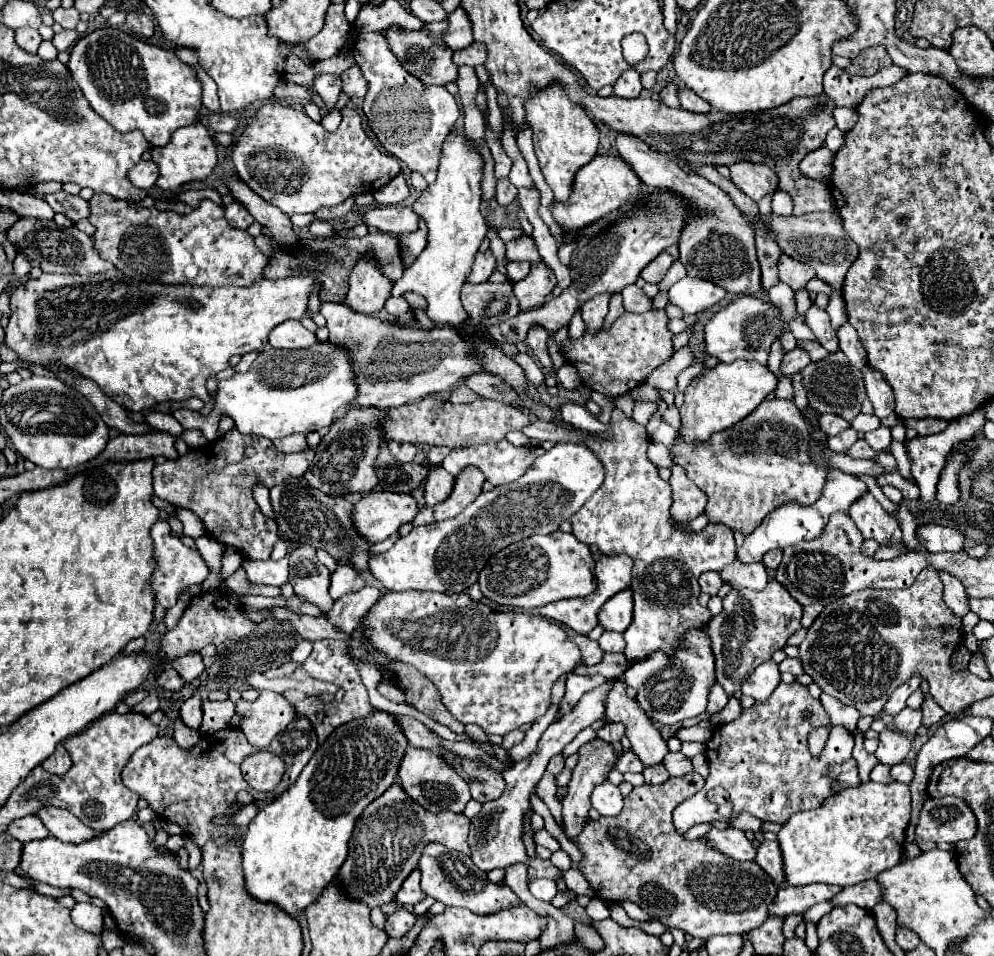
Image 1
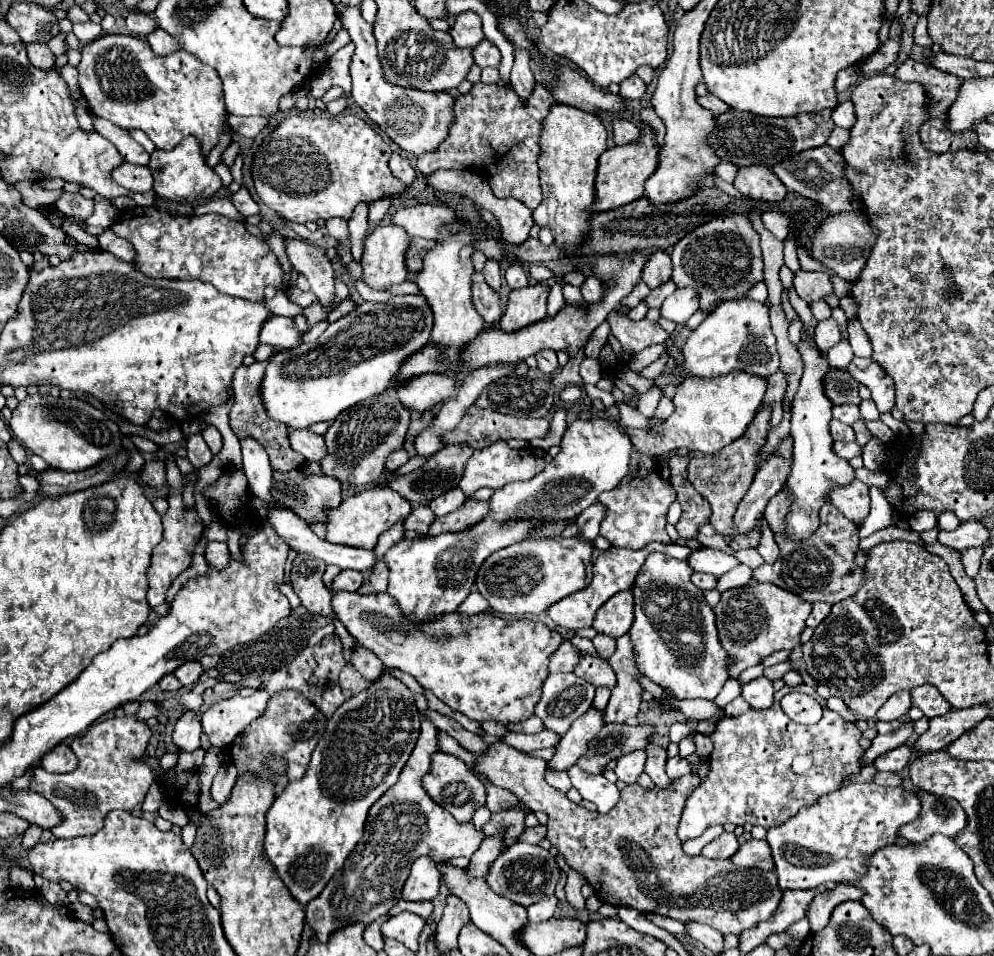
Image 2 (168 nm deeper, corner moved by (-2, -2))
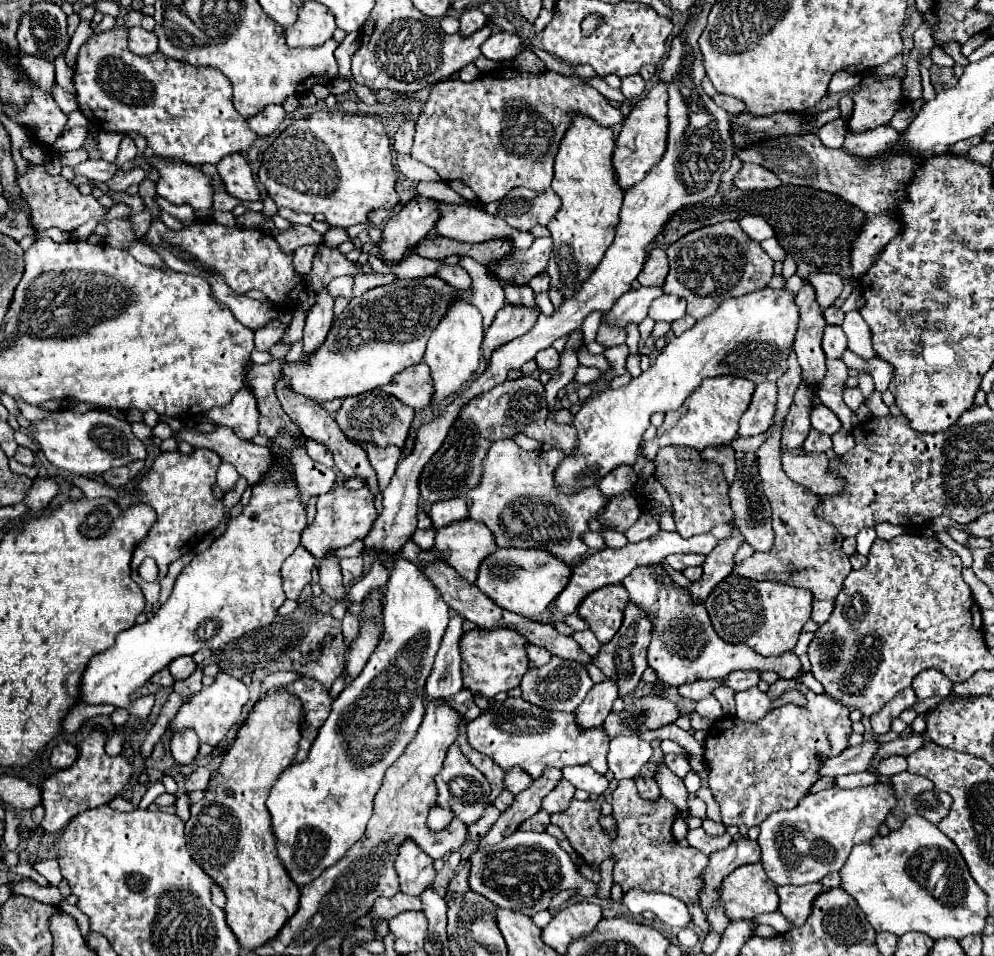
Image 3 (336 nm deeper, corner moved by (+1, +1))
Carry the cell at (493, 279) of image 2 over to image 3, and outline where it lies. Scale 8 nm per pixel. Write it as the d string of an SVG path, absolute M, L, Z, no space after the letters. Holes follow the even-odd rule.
M462 256L460 266L472 276L474 288L472 288L472 296L468 296L468 302L482 312L484 330L486 330L492 324L496 312L506 306L504 290L502 290L500 282L496 278L492 278L488 274L488 270L482 264L478 264L476 260L472 260L470 256Z

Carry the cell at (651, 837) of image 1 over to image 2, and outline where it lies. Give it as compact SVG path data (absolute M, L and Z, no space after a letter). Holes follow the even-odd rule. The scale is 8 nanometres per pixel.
M439 733L439 751L463 759L473 773L485 775L493 785L509 789L523 803L527 803L531 811L547 813L551 821L551 827L547 827L549 843L563 855L565 863L571 869L575 869L587 879L587 883L593 887L595 893L599 893L597 897L603 903L609 903L615 907L633 907L639 913L659 913L663 917L671 917L681 923L697 921L697 923L715 927L717 931L725 935L729 933L739 935L751 929L755 923L769 919L781 901L781 889L777 885L775 873L761 871L761 869L741 869L741 867L735 867L731 861L713 861L713 859L705 859L703 855L689 857L683 853L681 841L677 837L677 825L679 825L685 801L701 783L701 779L693 773L671 781L669 787L645 789L637 783L626 785L620 791L619 805L607 815L601 815L597 811L587 811L585 807L571 803L561 791L549 787L543 779L543 773L547 767L543 759L527 757L521 751L501 741L491 743L485 755L471 755L467 749L459 747L459 743L451 739L451 735Z

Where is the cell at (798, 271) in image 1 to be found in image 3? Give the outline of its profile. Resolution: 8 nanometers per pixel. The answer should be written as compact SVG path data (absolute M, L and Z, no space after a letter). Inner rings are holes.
M814 272L808 276L808 282L814 286L818 302L822 308L828 308L836 302L836 298L842 294L842 276L838 274L824 274L824 272Z

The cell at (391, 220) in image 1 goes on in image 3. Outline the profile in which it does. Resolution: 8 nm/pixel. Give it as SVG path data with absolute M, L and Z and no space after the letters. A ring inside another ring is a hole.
M442 204L442 218L436 222L436 230L440 236L476 244L494 238L510 240L516 248L528 248L534 236L530 232L522 232L518 228L508 226L502 218L488 214L480 208L470 208L462 204Z

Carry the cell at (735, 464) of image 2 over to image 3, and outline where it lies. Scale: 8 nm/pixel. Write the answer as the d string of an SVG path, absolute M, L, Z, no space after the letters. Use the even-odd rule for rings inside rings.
M722 446L722 448L706 448L702 452L702 458L704 460L712 460L712 462L718 462L724 470L724 476L728 482L732 482L732 476L734 476L734 470L736 470L736 460L734 460L734 450L728 448L728 446Z

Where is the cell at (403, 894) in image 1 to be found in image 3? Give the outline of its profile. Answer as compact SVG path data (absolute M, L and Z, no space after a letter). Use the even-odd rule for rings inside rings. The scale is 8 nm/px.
M404 840L396 856L396 872L400 878L400 890L408 896L420 896L428 886L434 884L434 860L420 850L414 840Z

